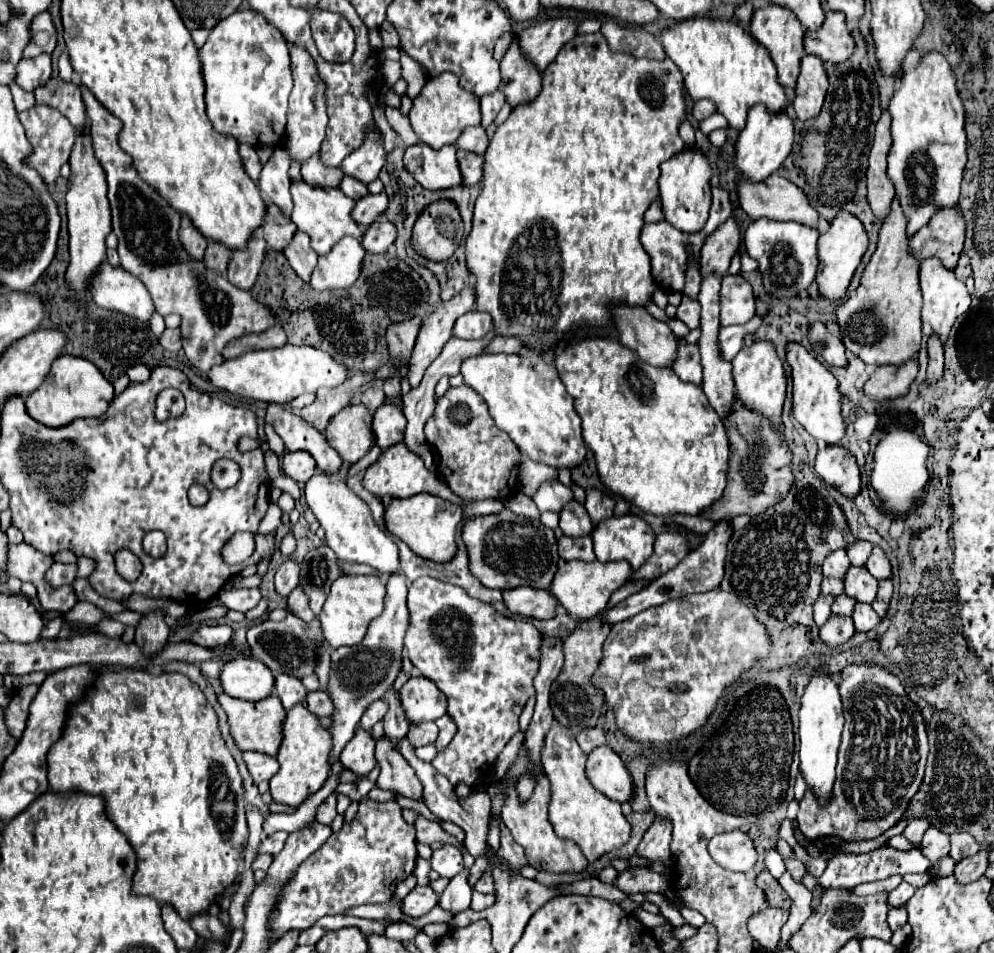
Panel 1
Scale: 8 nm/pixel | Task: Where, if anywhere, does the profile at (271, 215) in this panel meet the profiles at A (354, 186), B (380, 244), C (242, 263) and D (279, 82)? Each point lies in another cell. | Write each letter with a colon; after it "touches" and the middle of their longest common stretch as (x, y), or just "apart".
A: apart
B: apart
C: touches (263, 239)
D: touches (278, 207)

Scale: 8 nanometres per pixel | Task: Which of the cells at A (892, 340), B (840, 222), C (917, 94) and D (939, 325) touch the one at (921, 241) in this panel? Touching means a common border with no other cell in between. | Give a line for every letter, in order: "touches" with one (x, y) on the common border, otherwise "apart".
A: touches (911, 251)
B: apart
C: touches (931, 218)
D: touches (940, 260)

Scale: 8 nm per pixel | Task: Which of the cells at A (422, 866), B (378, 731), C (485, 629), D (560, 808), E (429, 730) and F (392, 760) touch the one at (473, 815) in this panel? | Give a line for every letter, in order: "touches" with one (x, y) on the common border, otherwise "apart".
A: apart
B: touches (399, 740)
C: touches (442, 775)
D: apart
E: touches (410, 742)
F: touches (413, 771)

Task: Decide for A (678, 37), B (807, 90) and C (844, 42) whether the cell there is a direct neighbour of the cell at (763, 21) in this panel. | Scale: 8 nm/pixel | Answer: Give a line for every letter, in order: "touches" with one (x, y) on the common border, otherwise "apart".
A: touches (769, 55)
B: touches (799, 70)
C: touches (803, 43)

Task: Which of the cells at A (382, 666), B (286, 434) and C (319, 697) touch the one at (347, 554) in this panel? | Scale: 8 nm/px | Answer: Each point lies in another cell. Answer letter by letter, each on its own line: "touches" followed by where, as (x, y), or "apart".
A: touches (391, 574)
B: touches (327, 472)
C: apart

